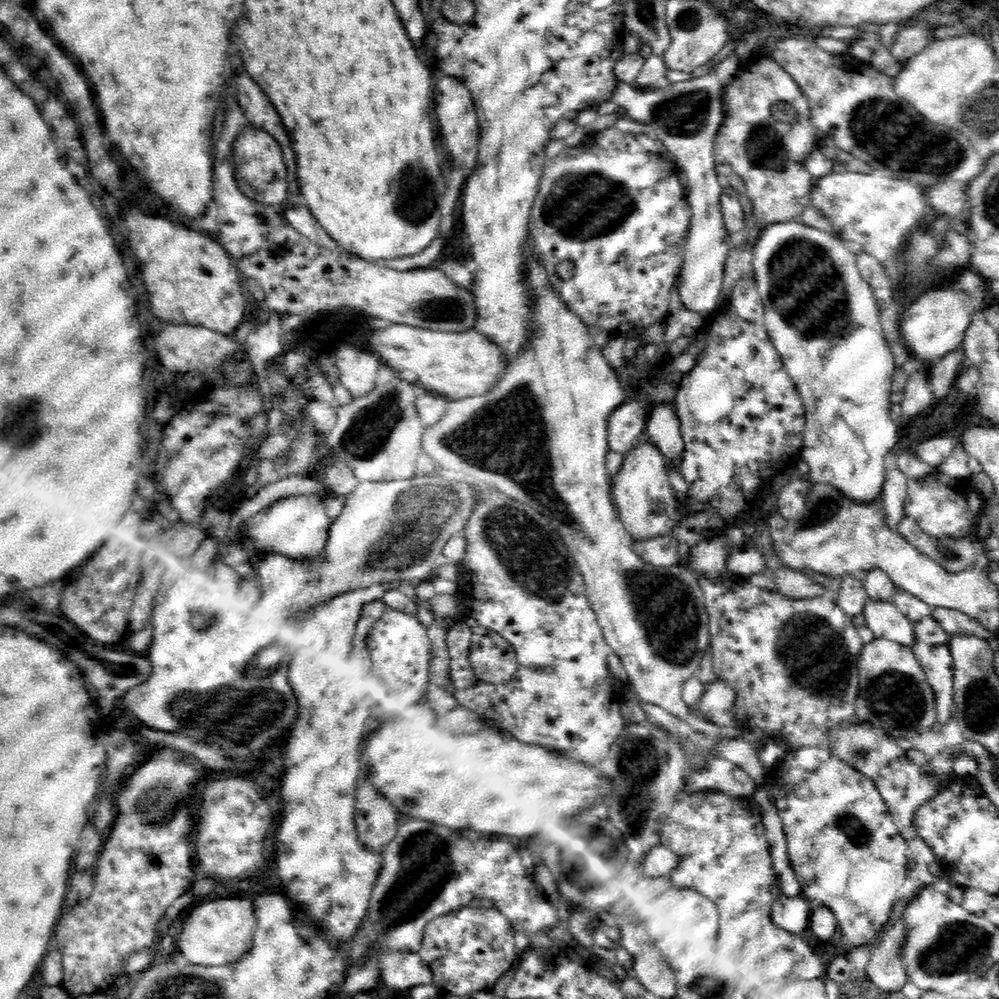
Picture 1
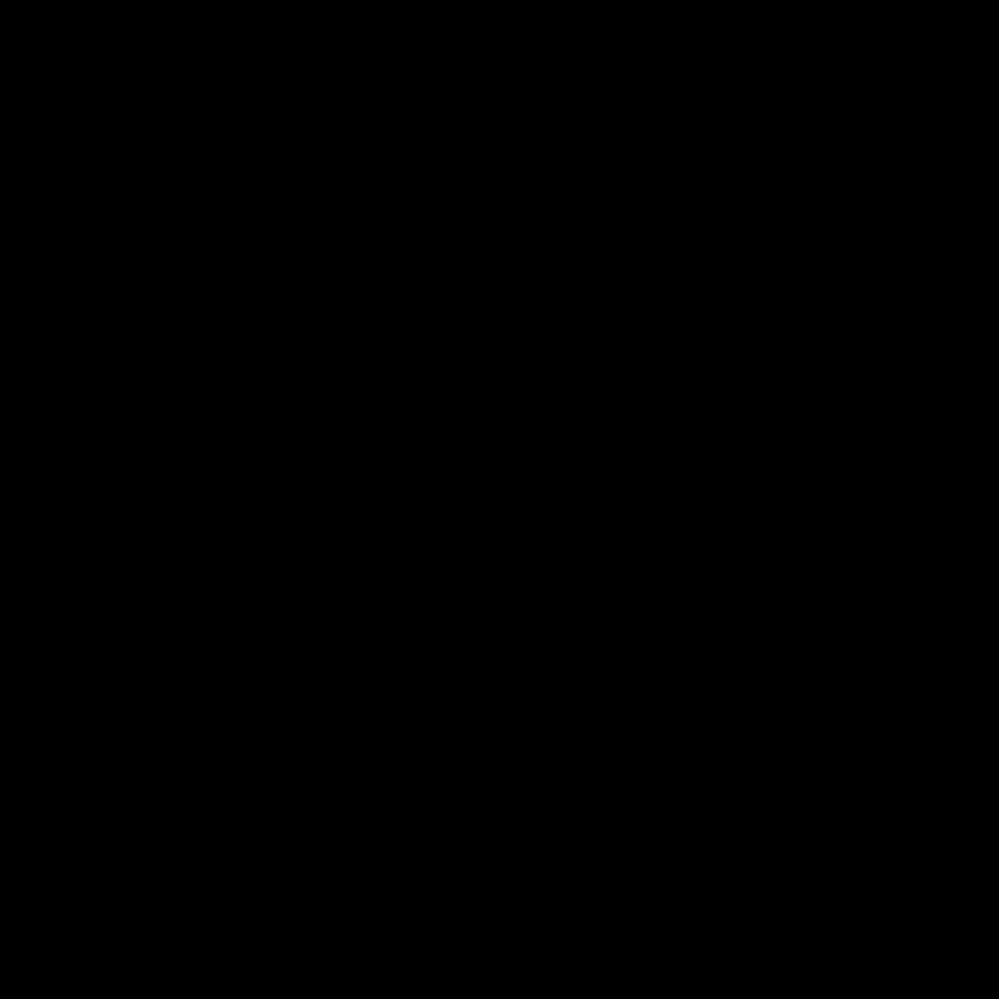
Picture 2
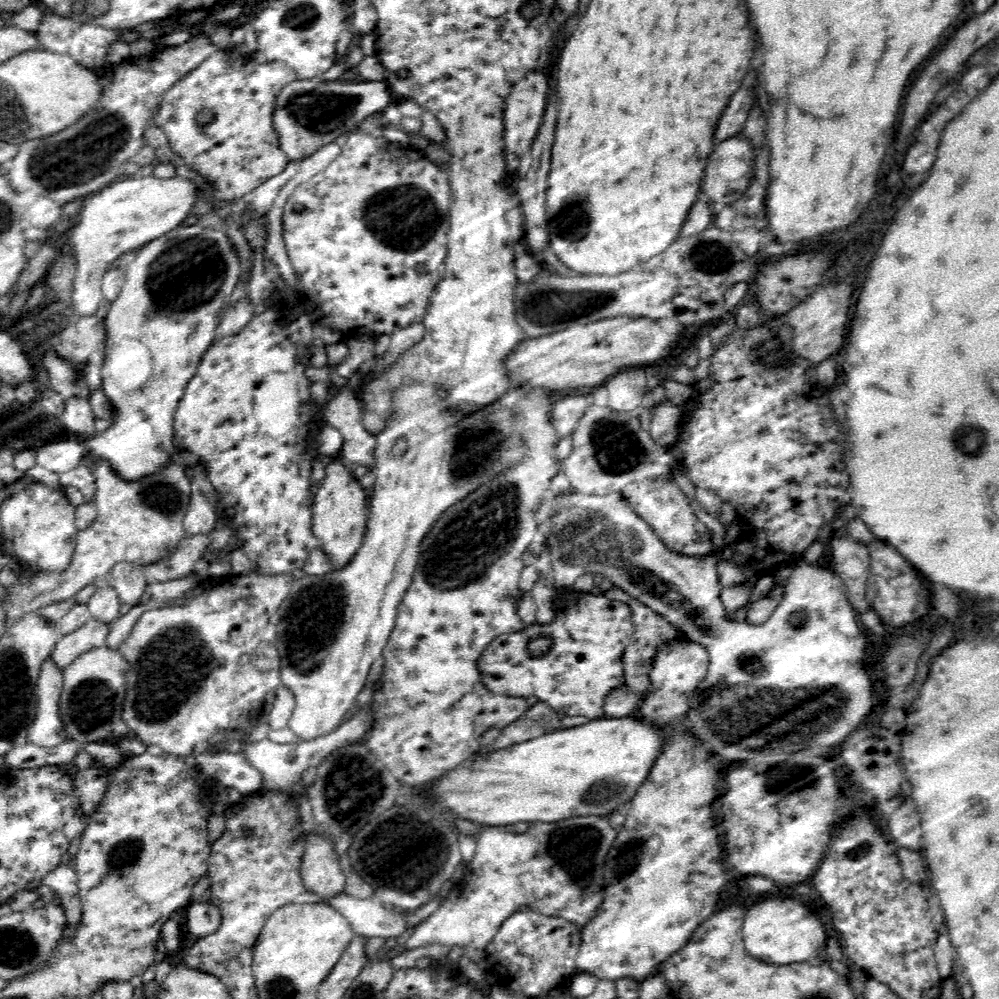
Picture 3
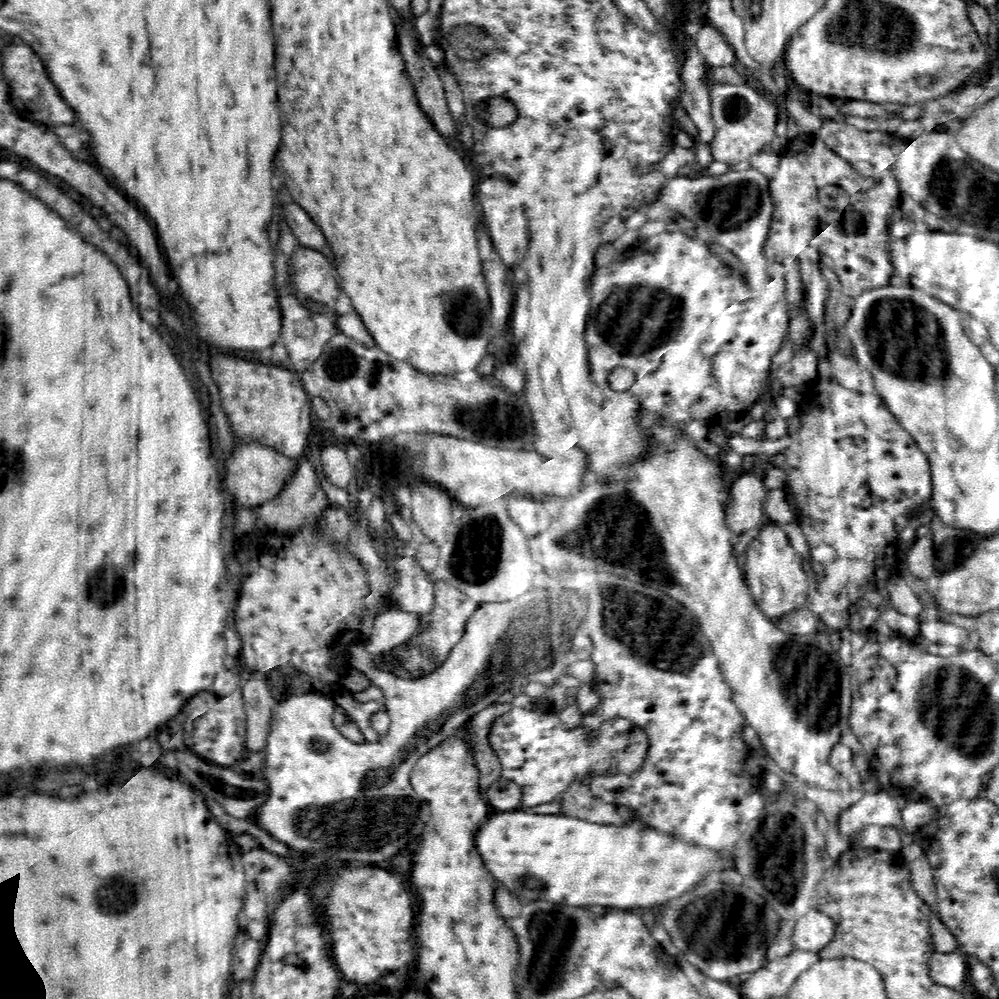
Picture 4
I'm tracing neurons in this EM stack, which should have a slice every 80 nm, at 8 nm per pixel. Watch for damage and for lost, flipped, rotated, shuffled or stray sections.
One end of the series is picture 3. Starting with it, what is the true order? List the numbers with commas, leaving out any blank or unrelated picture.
3, 4, 1

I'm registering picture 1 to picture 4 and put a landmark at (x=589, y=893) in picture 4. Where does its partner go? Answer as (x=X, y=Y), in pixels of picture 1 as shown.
(x=469, y=815)

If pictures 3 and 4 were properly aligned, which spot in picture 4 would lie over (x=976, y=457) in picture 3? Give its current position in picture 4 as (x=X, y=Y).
(x=101, y=610)

